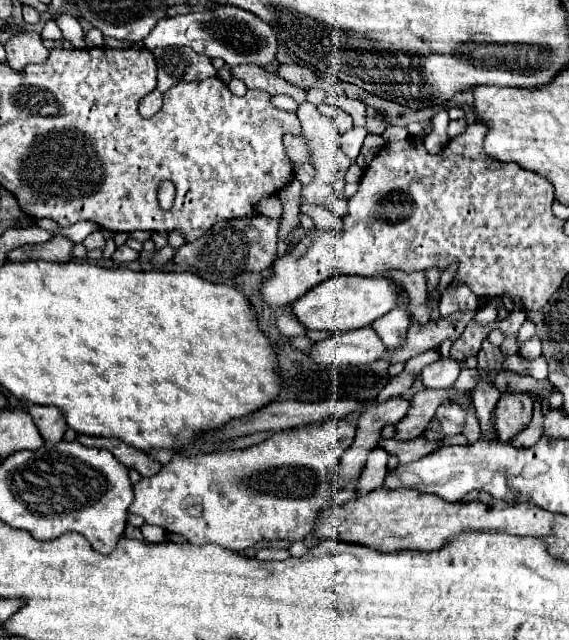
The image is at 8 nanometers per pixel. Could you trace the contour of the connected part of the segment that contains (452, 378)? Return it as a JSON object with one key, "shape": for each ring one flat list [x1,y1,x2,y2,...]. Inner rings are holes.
{"shape":[[441,359,437,363,427,365,421,371,421,381,427,389,449,389,457,381,459,373,463,369,461,361,455,359]]}

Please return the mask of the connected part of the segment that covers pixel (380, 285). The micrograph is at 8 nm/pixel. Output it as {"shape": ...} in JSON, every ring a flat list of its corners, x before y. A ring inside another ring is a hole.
{"shape":[[331,277,319,285,315,285,307,295,301,295,291,309,295,319,305,327,305,329,315,329,315,331,355,331,361,327,371,325,375,319,383,317,387,311,391,311,397,305,397,293,393,291,391,283,383,277]]}

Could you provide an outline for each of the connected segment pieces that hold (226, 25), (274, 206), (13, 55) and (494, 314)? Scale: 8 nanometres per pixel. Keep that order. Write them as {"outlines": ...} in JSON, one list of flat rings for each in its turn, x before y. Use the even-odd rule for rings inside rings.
{"outlines":[[[219,5,215,11,201,11,201,13,189,13,189,15,177,15,163,19,155,25,155,29,143,39,143,47,153,51,157,47,181,47,187,45,195,53,207,55,207,57,221,57,229,65,241,65,241,63,253,63,259,67,265,67,267,63,275,61,277,51,277,37,273,35,271,25,263,23,259,17,255,17,249,11],[215,23,219,23,219,33,215,29]],[[273,195,273,197,261,199,261,201,257,203,257,211,259,211,261,215,267,215,267,217,281,217,283,207,281,207,281,201]],[[33,31,13,35,5,43,5,51,7,51,7,63,15,71,21,71,29,63,43,63,49,57,49,51,45,49,41,37]],[[489,301,485,307,481,307,475,313,473,321,481,323,481,325,491,325,493,321,497,321,497,317,499,317,499,303,497,301]]]}

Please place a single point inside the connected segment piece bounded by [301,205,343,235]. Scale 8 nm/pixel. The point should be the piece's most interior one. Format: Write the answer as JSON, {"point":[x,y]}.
{"point":[323,218]}

